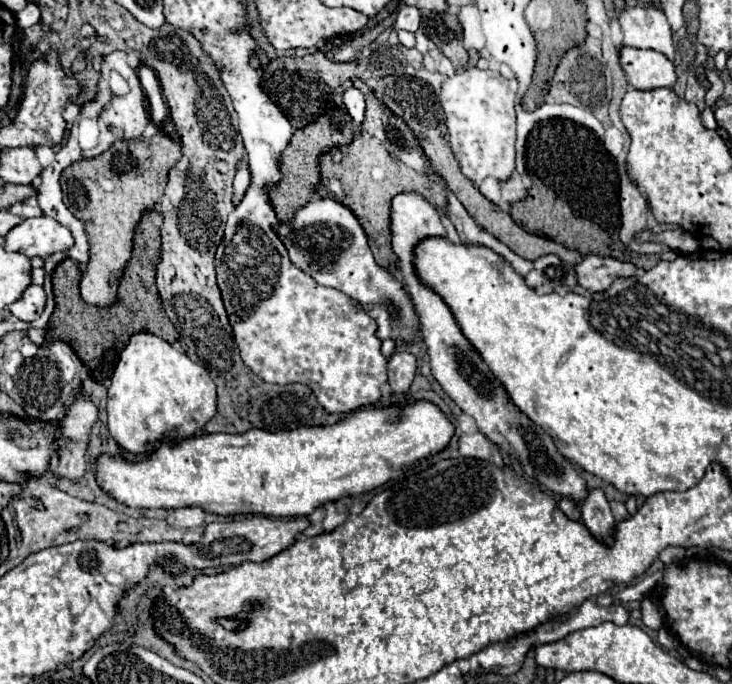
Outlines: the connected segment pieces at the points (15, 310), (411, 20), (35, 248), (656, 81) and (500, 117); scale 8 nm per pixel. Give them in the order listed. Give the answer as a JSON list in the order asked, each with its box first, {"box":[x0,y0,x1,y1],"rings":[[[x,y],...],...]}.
[{"box":[9,285,47,321],"rings":[[[29,285],[25,289],[25,293],[21,295],[21,299],[17,299],[15,303],[9,305],[9,311],[21,319],[21,321],[35,321],[43,309],[45,309],[45,303],[47,303],[47,297],[45,297],[45,291],[43,287],[39,285]]]},{"box":[393,5,421,31],"rings":[[[403,5],[397,13],[397,19],[395,19],[395,25],[393,29],[405,29],[405,31],[417,31],[419,29],[419,21],[421,21],[421,13],[417,7],[407,7]]]},{"box":[5,217,73,257],"rings":[[[51,217],[23,219],[21,225],[5,235],[5,249],[27,257],[45,257],[57,251],[67,253],[73,247],[73,235]]]},{"box":[621,47,675,89],"rings":[[[621,47],[621,69],[635,89],[661,89],[675,83],[675,67],[663,53],[647,53],[645,49]]]},{"box":[439,69,517,185],"rings":[[[467,69],[447,77],[439,91],[439,103],[445,111],[445,127],[449,143],[461,173],[481,185],[483,179],[495,177],[507,181],[515,171],[515,139],[517,139],[517,117],[515,117],[515,95],[517,79],[507,79],[499,71],[491,69]]]}]

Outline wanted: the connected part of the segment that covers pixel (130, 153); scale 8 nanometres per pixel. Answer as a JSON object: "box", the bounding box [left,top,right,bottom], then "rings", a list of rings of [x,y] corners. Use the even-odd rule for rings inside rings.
{"box":[63,133,179,307],"rings":[[[157,133],[151,143],[117,141],[107,153],[77,161],[63,171],[63,201],[73,215],[85,221],[91,243],[91,261],[81,279],[81,297],[85,303],[109,307],[117,301],[117,285],[133,253],[133,233],[143,213],[159,207],[167,175],[179,159],[179,145],[167,135]],[[83,195],[87,201],[83,201]]]}

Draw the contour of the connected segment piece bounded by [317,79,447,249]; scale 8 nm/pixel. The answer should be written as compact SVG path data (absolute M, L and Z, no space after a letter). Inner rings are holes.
M353 79L353 85L365 95L367 119L351 145L335 147L321 157L321 185L317 191L331 193L337 201L347 203L347 207L363 225L371 249L389 249L389 205L393 197L397 193L421 193L437 211L445 211L447 187L431 173L417 137L411 133L405 121L393 115L381 101L377 101L373 91L363 81Z

